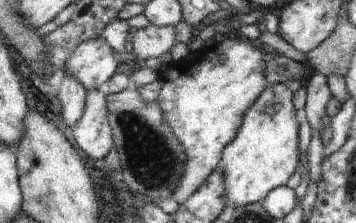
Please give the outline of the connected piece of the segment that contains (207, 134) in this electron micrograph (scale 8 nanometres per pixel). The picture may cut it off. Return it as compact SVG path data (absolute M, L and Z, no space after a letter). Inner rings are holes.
M221 38L213 47L189 53L159 73L163 87L157 103L187 153L183 177L179 177L179 187L173 191L173 198L179 205L187 203L187 199L219 168L221 151L237 134L245 111L264 91L267 85L263 79L264 54L247 41Z

